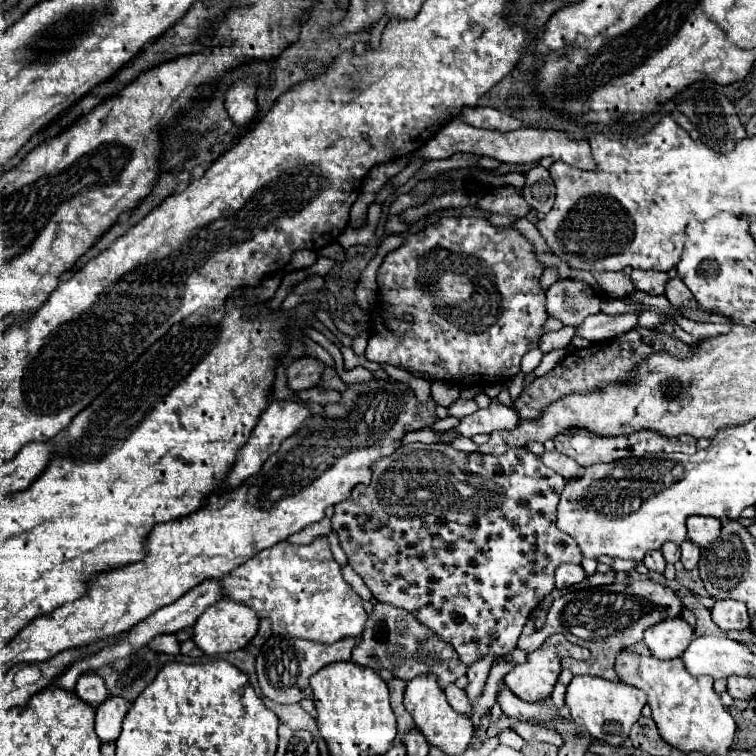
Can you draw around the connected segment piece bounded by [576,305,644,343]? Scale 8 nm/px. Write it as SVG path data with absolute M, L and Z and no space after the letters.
M638 305L636 309L630 309L624 315L606 315L606 313L598 313L598 315L590 315L586 317L586 321L580 325L578 333L580 337L596 343L596 341L604 341L604 339L612 339L616 335L622 335L626 331L632 331L638 325L638 315L644 311L642 305Z

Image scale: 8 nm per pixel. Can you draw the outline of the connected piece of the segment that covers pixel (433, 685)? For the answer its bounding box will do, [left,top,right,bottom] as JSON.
[404,675,474,755]

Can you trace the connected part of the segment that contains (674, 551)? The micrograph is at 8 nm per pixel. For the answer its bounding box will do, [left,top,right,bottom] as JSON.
[662,543,680,563]

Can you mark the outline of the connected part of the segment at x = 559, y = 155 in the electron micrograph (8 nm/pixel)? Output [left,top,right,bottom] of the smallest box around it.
[422,119,596,169]

